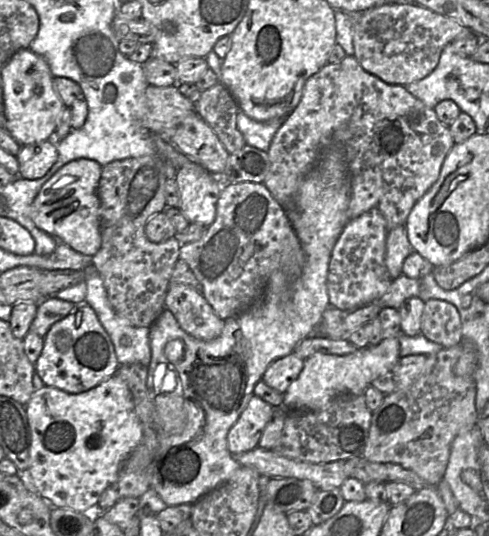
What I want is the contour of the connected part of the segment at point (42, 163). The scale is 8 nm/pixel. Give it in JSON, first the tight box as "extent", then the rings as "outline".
{"extent":[16,139,58,180],"outline":[[[53,139],[22,145],[16,155],[18,177],[35,180],[43,177],[58,158],[57,142]]]}

